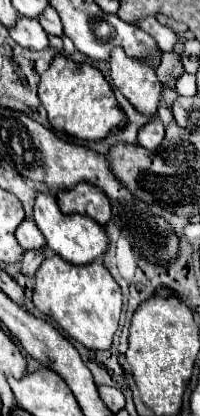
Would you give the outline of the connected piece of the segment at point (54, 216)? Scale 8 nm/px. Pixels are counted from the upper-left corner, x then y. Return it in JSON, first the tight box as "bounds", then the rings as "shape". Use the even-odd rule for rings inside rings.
{"bounds":[33,191,107,265],"shape":[[[39,191],[37,193],[35,205],[33,205],[33,221],[41,229],[45,241],[47,241],[47,247],[51,251],[55,251],[57,255],[61,255],[69,263],[77,263],[77,265],[91,263],[99,255],[103,255],[105,249],[107,249],[105,229],[101,229],[101,225],[97,225],[93,219],[89,219],[85,215],[65,215],[65,213],[61,213],[61,209],[57,205],[57,197],[51,195],[49,191]]]}

